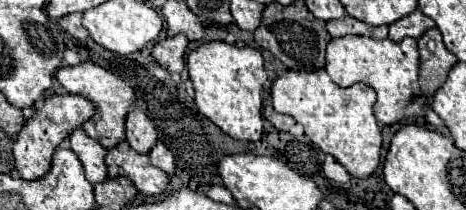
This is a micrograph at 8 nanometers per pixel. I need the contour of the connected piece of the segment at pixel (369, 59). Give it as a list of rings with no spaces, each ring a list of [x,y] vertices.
[[[344,35],[328,43],[326,49],[326,71],[332,81],[340,87],[350,87],[356,81],[370,85],[378,93],[374,115],[380,123],[392,125],[406,117],[418,117],[424,113],[424,95],[418,87],[418,47],[416,41],[402,39],[398,43],[384,39],[368,39],[362,35]]]

